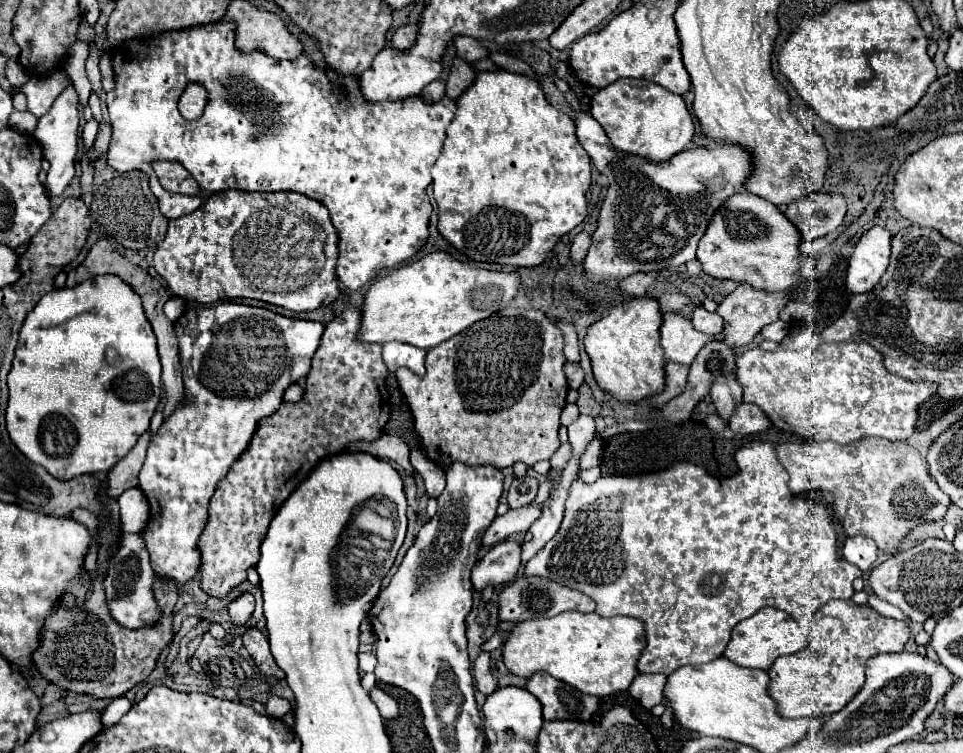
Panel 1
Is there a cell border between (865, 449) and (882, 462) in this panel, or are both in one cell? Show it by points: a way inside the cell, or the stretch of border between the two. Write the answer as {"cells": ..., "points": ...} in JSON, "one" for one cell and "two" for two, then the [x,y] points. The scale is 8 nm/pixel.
{"cells":"one","points":[[871,456]]}

